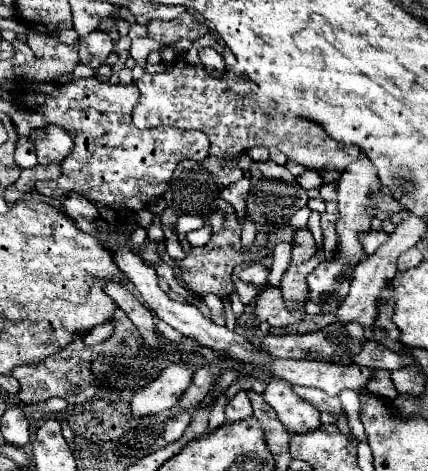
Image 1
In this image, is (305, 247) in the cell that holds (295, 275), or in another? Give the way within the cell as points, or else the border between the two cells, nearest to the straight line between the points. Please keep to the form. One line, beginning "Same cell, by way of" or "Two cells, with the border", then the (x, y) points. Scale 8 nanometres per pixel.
Two cells, with the border (291, 265), (297, 266), (303, 264), (304, 262), (307, 262), (308, 260), (311, 260), (316, 255), (316, 252), (319, 249)

